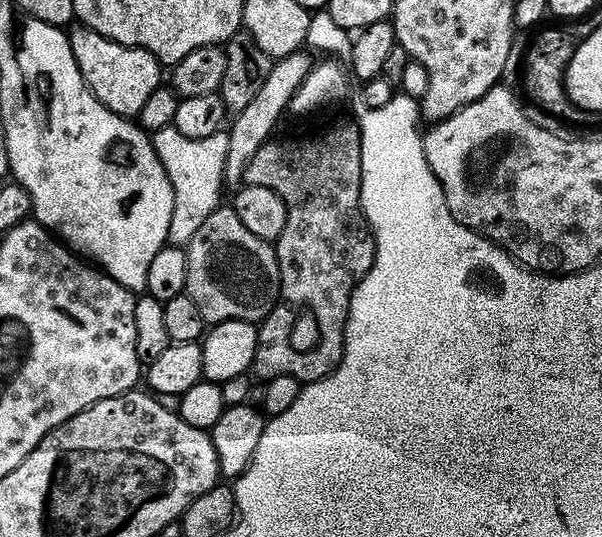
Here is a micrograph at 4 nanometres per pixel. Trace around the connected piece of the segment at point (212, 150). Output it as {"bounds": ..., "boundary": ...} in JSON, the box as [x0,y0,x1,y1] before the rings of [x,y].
{"bounds":[152,126,228,245],"boundary":[[[171,126],[152,133],[153,149],[171,182],[173,191],[168,239],[170,245],[188,244],[195,230],[199,230],[203,221],[222,203],[221,188],[223,189],[225,184],[228,137],[228,131],[222,130],[211,134],[211,138],[187,138]]]}

